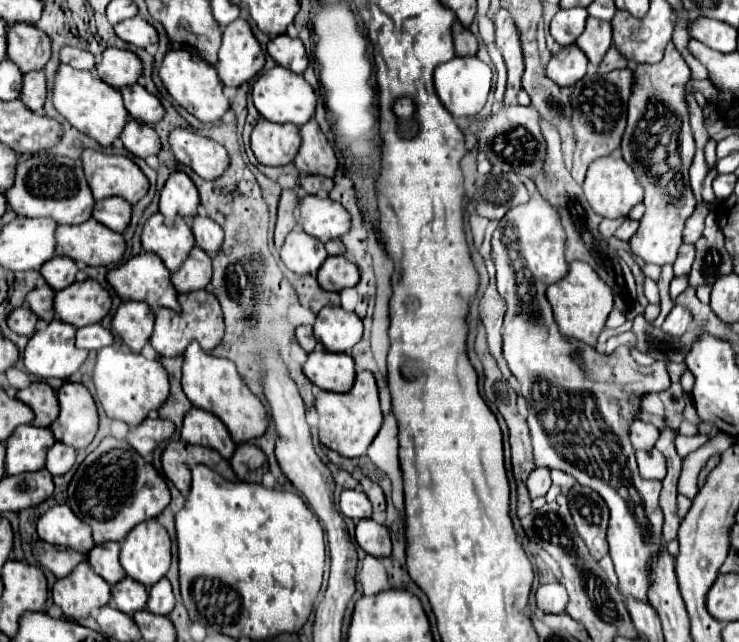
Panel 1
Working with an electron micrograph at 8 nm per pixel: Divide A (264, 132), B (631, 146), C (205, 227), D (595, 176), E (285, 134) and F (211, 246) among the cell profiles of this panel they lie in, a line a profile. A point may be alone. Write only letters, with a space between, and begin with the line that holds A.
A E
B
C F
D

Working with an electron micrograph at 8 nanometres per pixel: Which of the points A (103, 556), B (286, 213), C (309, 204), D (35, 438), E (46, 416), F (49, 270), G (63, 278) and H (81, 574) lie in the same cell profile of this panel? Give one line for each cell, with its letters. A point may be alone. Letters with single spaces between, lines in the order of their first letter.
A
B
C
D
E
F G
H

